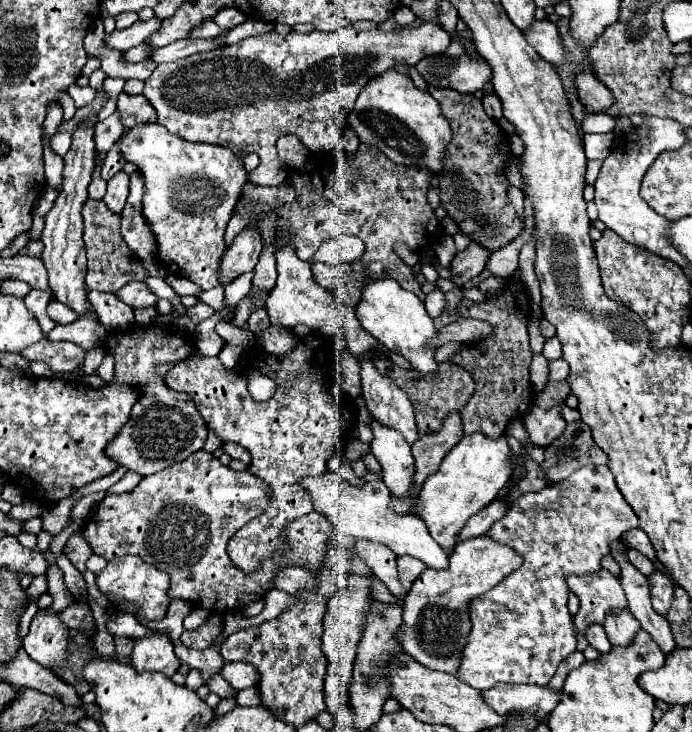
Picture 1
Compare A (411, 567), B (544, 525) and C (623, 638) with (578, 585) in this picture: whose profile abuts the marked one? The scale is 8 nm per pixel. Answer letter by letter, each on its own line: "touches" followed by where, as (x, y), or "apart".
A: apart
B: touches (578, 575)
C: touches (612, 609)

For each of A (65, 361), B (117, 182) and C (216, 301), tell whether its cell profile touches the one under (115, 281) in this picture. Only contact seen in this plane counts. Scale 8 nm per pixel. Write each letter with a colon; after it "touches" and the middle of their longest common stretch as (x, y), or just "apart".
A: apart
B: touches (108, 209)
C: apart

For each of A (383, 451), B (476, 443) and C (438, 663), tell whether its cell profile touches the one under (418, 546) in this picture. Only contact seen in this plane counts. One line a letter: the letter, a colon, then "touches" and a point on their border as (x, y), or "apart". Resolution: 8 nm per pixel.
A: touches (386, 486)
B: touches (430, 533)
C: touches (443, 568)

